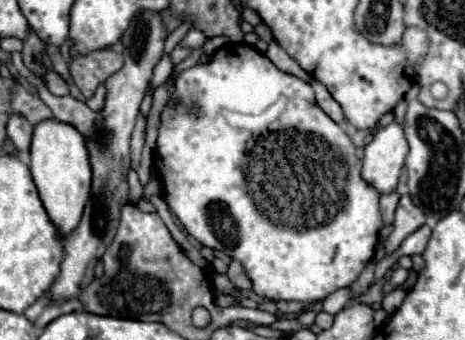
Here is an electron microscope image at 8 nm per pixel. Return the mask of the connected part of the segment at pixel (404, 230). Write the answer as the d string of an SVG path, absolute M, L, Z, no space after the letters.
M401 195L399 205L397 205L397 213L395 213L395 221L393 221L393 231L383 241L385 255L391 255L393 251L397 251L399 245L403 243L403 239L407 235L411 235L413 231L417 231L423 223L425 223L423 211L413 205L413 201L409 199L409 195Z

